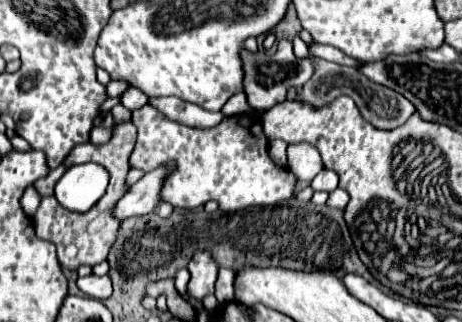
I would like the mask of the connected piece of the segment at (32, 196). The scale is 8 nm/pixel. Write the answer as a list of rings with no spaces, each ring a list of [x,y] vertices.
[[[29,185],[29,187],[25,189],[23,197],[21,197],[21,205],[23,205],[25,213],[27,213],[29,217],[33,217],[33,213],[35,213],[37,207],[39,207],[39,203],[41,203],[41,195],[37,193],[37,189],[35,189],[33,185]]]

